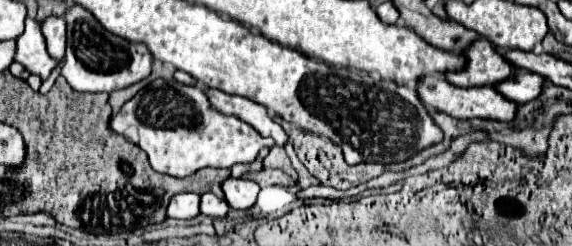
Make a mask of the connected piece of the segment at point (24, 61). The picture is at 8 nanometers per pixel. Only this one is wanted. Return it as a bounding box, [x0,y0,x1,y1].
[16,18,60,82]

